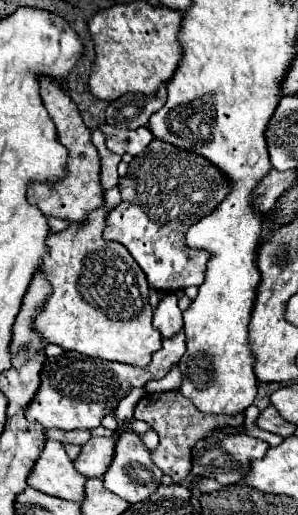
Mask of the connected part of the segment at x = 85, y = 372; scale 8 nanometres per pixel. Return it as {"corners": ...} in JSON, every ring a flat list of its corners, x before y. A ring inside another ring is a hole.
{"corners":[[178,333,170,339,162,339,162,349,152,355,150,365,140,369,122,363,90,359,88,355,78,355,78,351,64,351,60,357,48,357,40,371,40,387,26,407,26,419,40,423,42,427,58,427,64,431,98,427,102,417,114,409,114,403,118,405,118,401,134,387,144,387,152,379,162,379,170,367,180,361,184,351,184,333]]}

